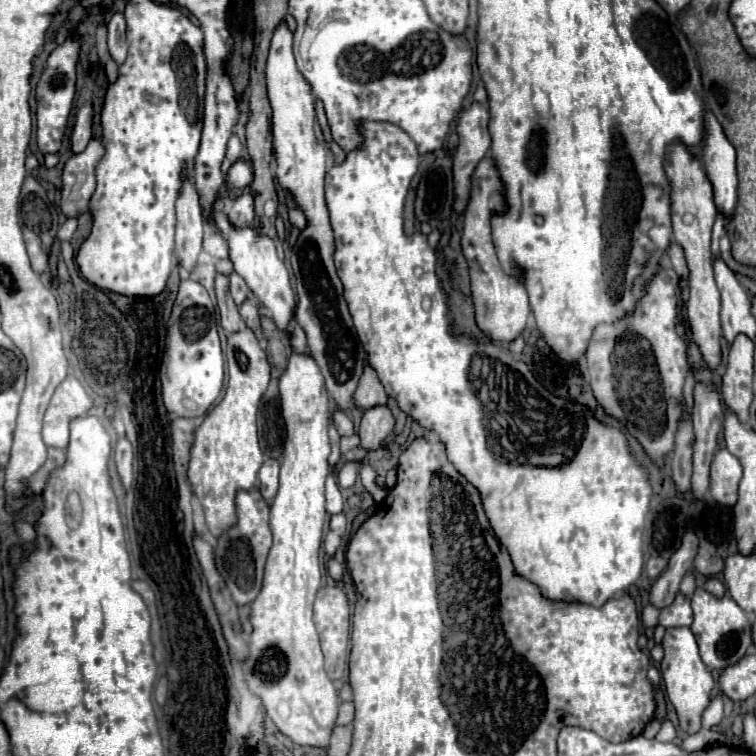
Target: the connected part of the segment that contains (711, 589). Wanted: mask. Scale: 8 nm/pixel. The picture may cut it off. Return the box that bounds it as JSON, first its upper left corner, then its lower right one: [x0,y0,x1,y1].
[704,577,726,597]

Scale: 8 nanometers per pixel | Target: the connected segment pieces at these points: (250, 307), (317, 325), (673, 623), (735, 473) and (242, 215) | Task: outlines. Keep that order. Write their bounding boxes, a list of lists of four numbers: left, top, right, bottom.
[[240,299,266,347],[266,21,364,411],[658,595,692,627],[710,449,742,507],[228,189,254,227]]

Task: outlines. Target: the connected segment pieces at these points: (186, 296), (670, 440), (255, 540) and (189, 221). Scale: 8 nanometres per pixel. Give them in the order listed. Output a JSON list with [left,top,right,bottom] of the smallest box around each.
[[162,279,224,417],[584,269,688,465],[214,485,272,605],[174,173,204,269]]

